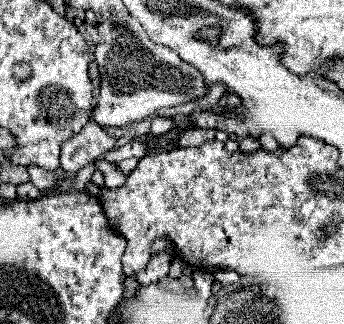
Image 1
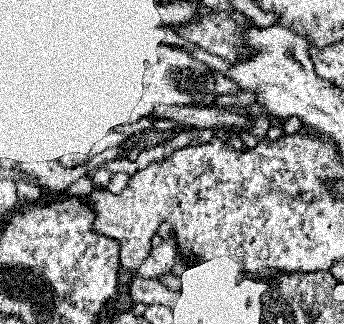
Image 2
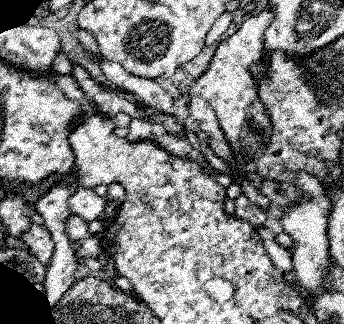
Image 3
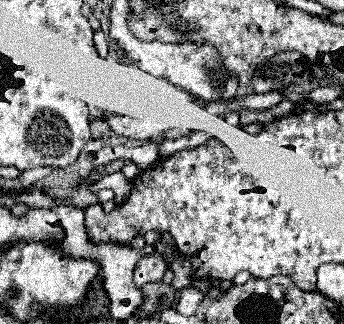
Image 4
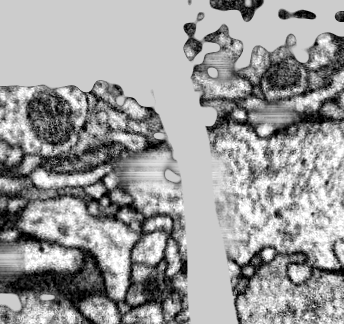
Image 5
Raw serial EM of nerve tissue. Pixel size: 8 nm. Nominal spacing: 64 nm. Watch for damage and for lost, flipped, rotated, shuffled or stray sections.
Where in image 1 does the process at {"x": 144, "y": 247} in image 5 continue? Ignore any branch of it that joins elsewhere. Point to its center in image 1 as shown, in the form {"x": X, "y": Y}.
{"x": 159, "y": 266}

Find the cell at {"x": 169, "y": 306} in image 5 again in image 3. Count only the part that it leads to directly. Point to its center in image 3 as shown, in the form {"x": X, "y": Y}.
{"x": 91, "y": 248}

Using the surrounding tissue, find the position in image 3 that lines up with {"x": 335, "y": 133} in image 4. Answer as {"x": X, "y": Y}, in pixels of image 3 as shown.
{"x": 268, "y": 281}

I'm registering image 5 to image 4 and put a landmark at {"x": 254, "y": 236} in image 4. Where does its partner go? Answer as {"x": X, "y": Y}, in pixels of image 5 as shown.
{"x": 271, "y": 217}

